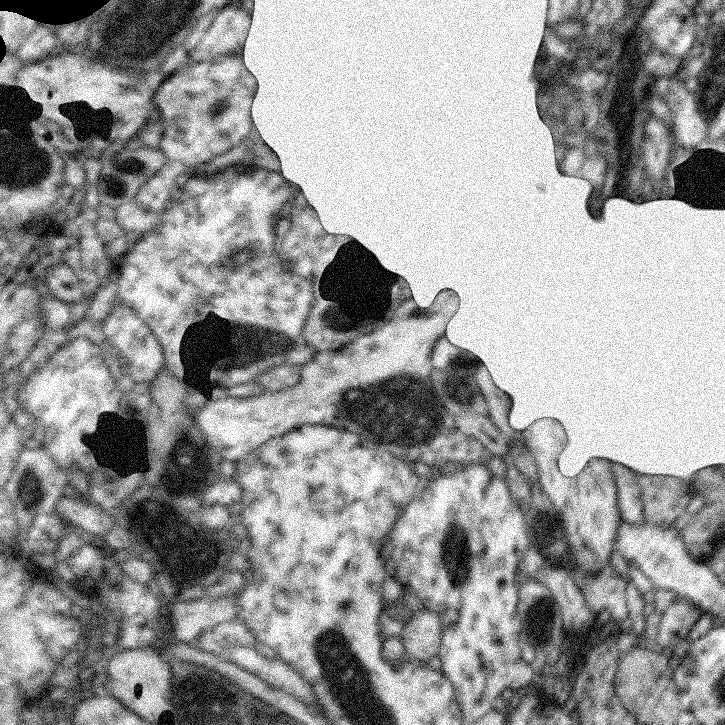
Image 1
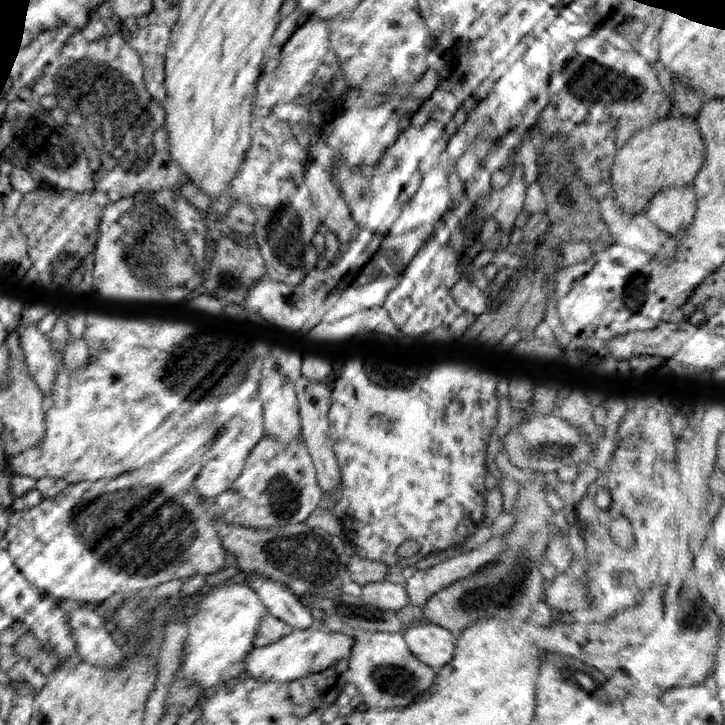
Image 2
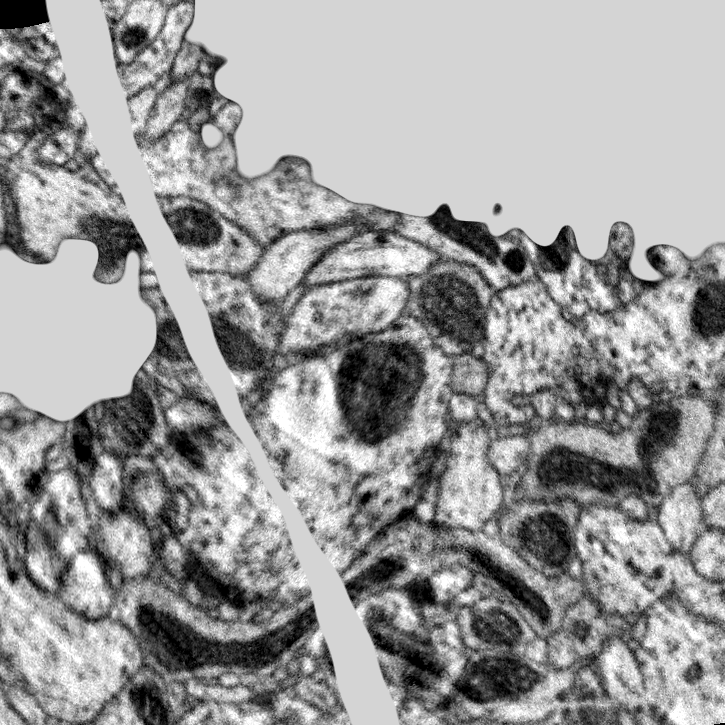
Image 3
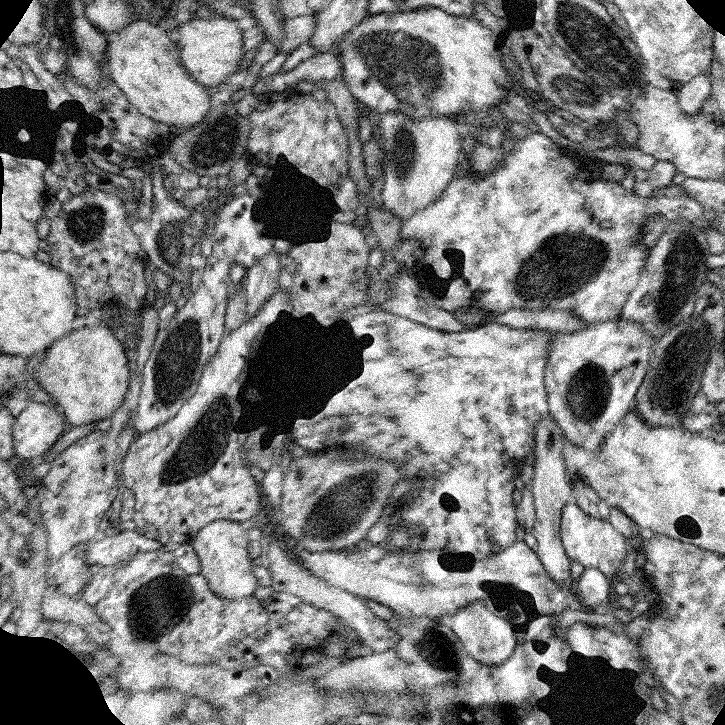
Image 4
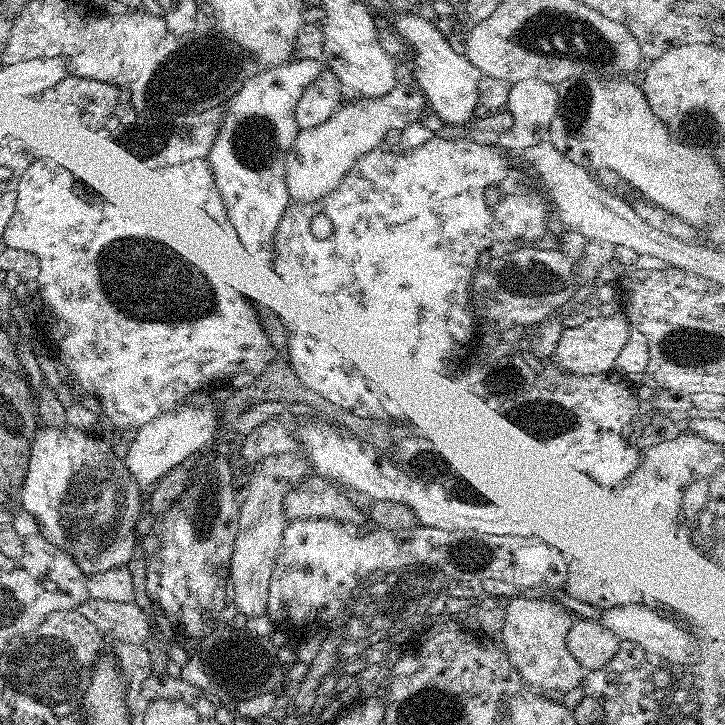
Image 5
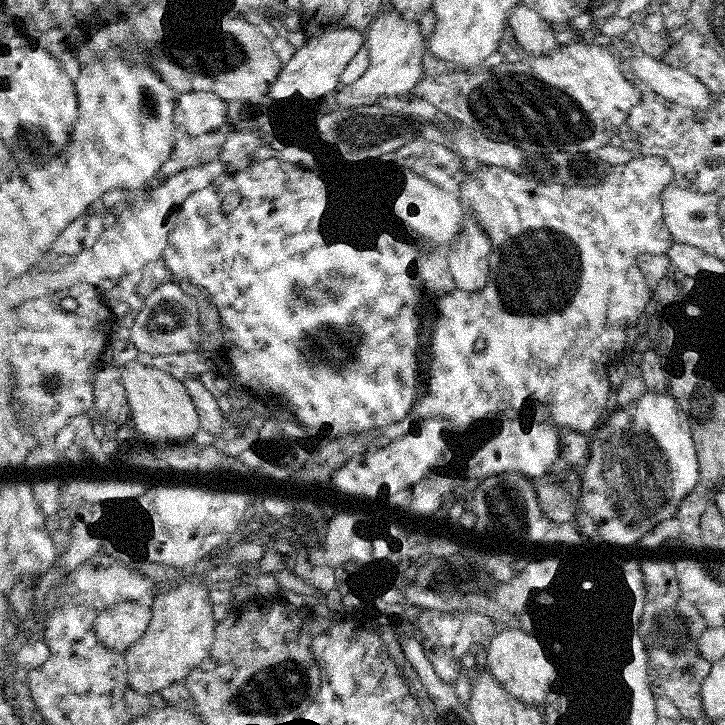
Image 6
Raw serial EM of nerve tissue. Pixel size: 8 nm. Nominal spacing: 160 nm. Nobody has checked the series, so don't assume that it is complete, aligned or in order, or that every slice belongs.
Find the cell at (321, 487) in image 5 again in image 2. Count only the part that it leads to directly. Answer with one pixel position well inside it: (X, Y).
(332, 209)

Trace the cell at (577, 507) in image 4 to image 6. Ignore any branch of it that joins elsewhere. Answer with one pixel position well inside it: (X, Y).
(397, 51)

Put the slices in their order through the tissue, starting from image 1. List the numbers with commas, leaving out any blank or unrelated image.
1, 3, 2, 6, 5, 4

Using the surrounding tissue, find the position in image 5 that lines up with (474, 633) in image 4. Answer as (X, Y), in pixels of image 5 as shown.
(535, 125)

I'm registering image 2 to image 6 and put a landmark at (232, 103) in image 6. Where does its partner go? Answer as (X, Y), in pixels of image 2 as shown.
(403, 636)

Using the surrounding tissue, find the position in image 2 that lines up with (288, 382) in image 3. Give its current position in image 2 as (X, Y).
(350, 420)

